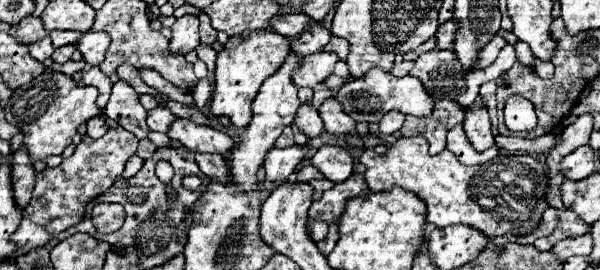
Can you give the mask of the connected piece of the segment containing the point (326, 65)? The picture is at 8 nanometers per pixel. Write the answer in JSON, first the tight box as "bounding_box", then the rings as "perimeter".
{"bounding_box":[292,51,338,87],"perimeter":[[[326,51],[312,53],[302,59],[302,65],[292,75],[292,81],[298,87],[314,87],[320,81],[324,81],[328,75],[334,73],[336,61],[338,61],[338,55],[334,55],[334,53],[326,53]]]}

